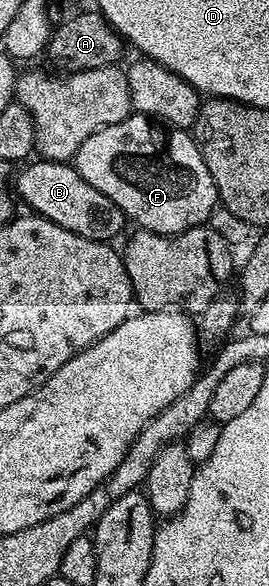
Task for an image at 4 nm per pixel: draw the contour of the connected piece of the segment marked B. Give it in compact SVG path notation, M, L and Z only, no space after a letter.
M37 160L23 164L23 169L19 173L17 170L16 173L16 197L21 204L23 201L30 208L27 210L84 239L110 243L115 240L113 237L123 236L122 228L128 225L127 217L120 211L120 207L116 207L116 203L112 203L112 199L108 199L108 195L96 191L96 187L92 187L88 179L80 176L73 164L65 161Z

